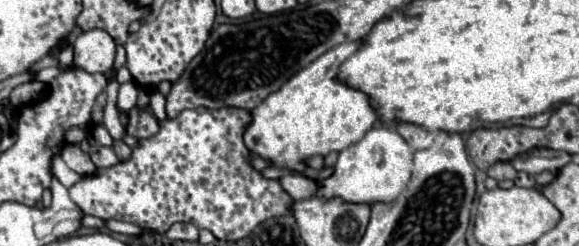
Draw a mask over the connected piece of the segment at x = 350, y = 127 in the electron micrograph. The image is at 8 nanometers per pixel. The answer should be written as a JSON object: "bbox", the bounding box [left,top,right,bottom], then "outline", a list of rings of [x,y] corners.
{"bbox":[244,39,378,171],"outline":[[[358,39],[336,45],[298,71],[276,93],[270,93],[252,111],[252,123],[244,133],[246,147],[258,157],[270,159],[278,167],[302,171],[306,169],[304,159],[312,155],[328,155],[330,151],[342,151],[360,141],[360,137],[364,137],[364,133],[378,121],[378,113],[370,105],[370,97],[366,93],[340,83],[336,77],[340,65],[364,43],[364,39]]]}

